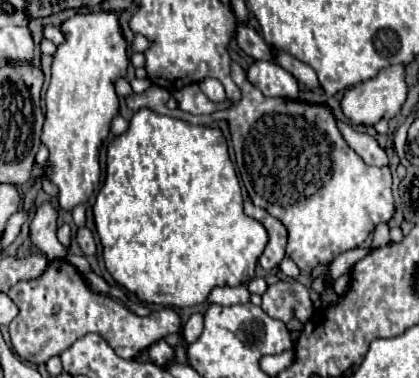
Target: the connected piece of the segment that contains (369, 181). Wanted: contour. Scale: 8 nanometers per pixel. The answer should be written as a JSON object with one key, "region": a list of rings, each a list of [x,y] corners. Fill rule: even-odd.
{"region":[[[236,62],[231,63],[230,74],[242,92],[242,100],[240,104],[232,106],[232,110],[216,110],[210,116],[214,120],[228,122],[236,166],[248,196],[252,198],[254,206],[264,208],[286,226],[286,254],[296,262],[298,268],[316,268],[318,264],[330,268],[334,258],[338,258],[342,252],[364,244],[376,224],[390,222],[394,218],[396,206],[392,198],[390,170],[386,166],[366,166],[364,160],[346,144],[332,112],[326,106],[290,98],[266,98],[246,80],[246,72]]]}

